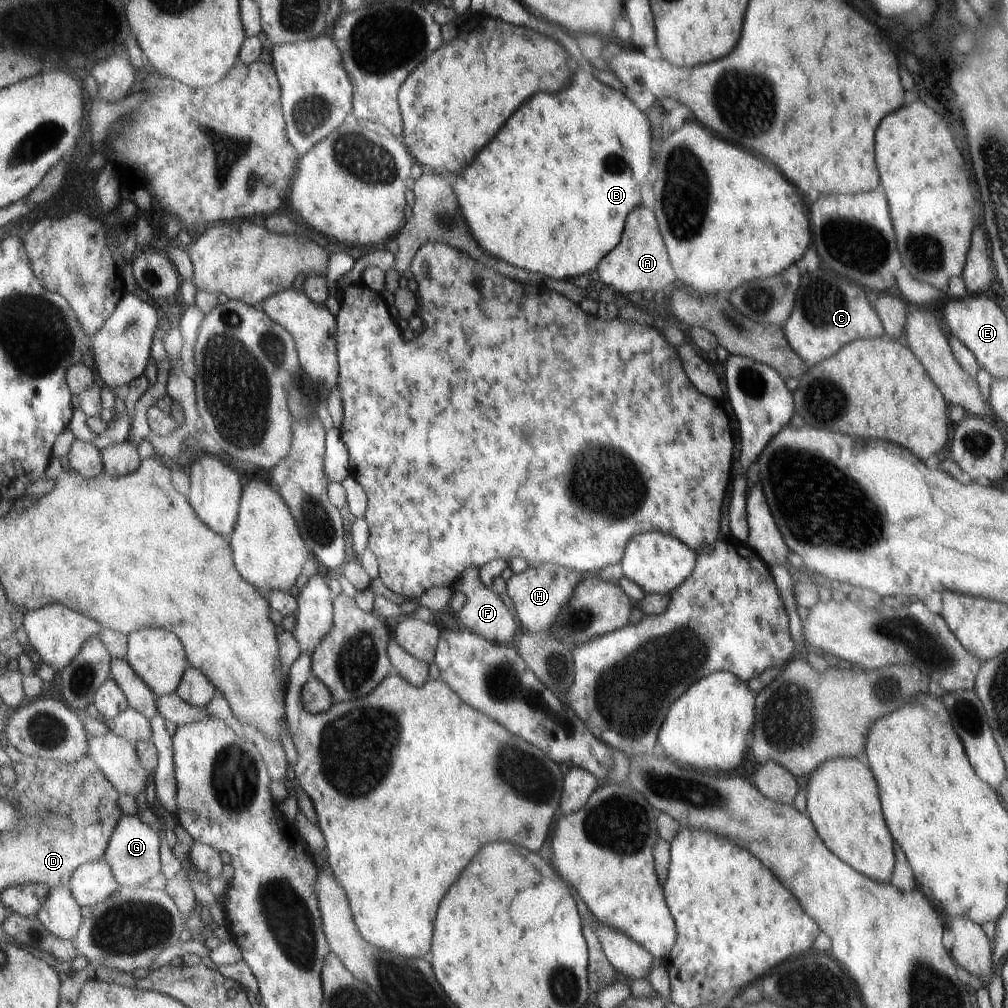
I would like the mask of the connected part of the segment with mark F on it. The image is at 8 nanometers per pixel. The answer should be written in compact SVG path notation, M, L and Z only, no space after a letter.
M478 566L466 570L464 593L467 596L467 602L459 614L462 626L490 639L492 642L514 645L514 638L518 638L516 634L521 630L520 620L502 595L490 590L486 583L482 582L481 569Z

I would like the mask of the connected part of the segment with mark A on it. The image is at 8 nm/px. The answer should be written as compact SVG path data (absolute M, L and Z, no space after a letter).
M642 206L642 210L634 210L630 214L621 244L602 260L598 271L606 286L615 288L623 299L630 294L638 294L638 291L646 296L657 295L664 288L674 285L679 278L670 258L665 235L662 234L661 222L654 210Z

